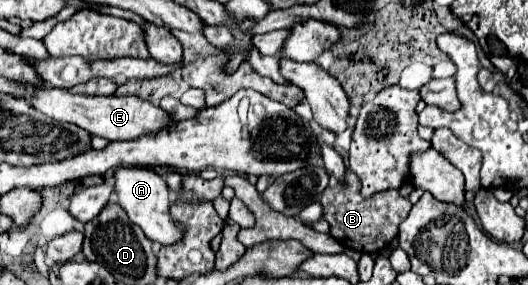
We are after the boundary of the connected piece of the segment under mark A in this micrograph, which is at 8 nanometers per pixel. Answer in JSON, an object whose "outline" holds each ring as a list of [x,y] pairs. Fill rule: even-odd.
{"outline":[[[129,167],[129,169],[117,169],[115,171],[115,195],[119,199],[119,205],[127,211],[129,219],[143,229],[143,233],[161,245],[173,245],[183,239],[185,231],[179,223],[173,221],[169,213],[169,187],[161,175],[157,175],[153,169],[145,167]]]}

